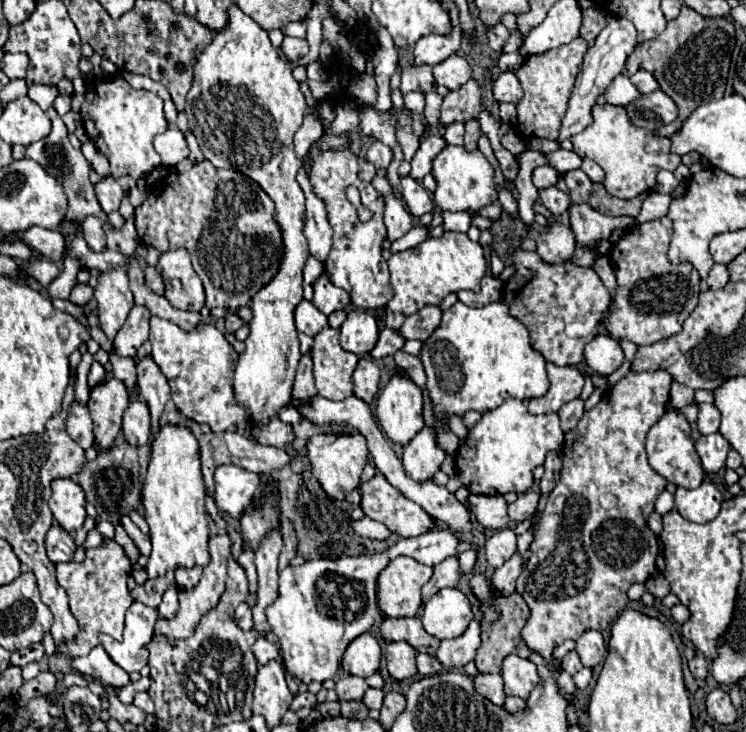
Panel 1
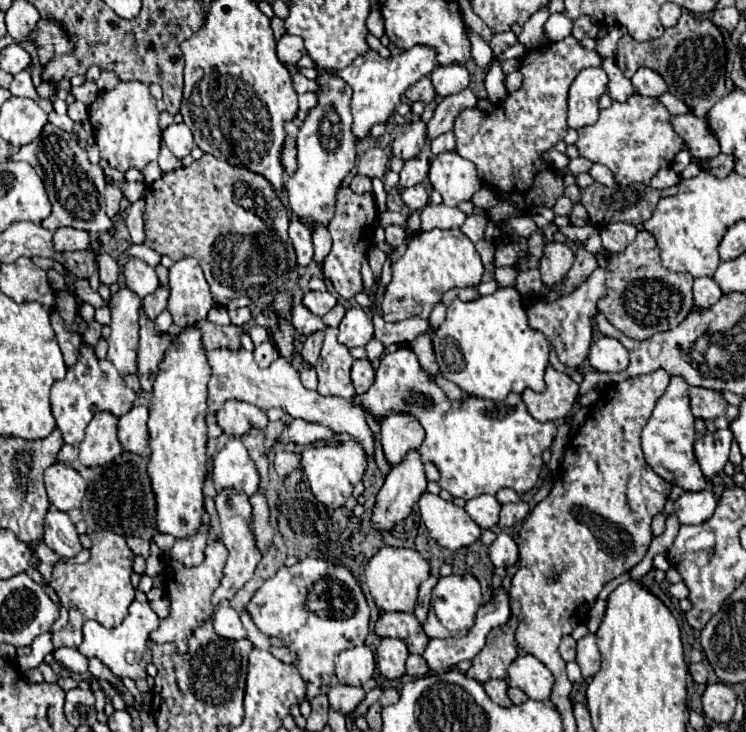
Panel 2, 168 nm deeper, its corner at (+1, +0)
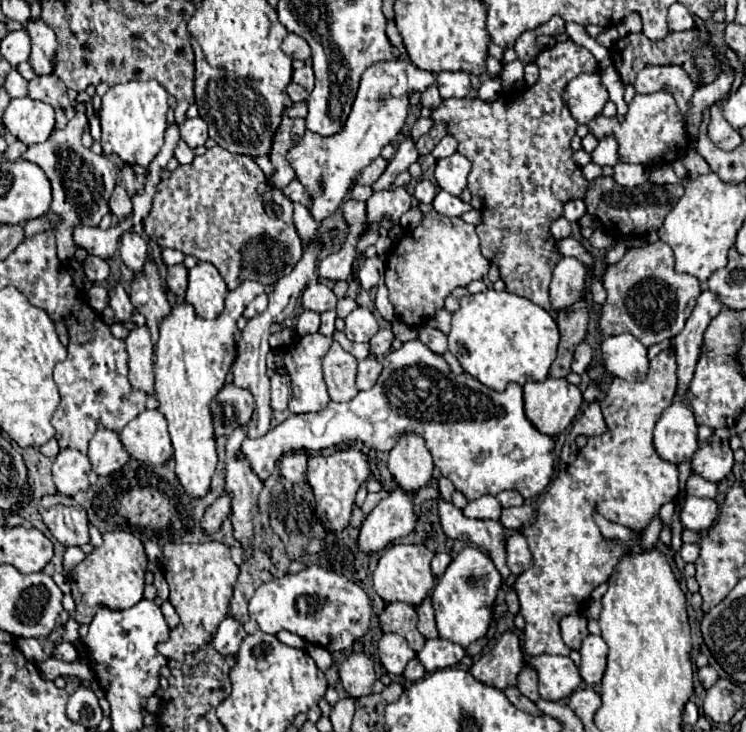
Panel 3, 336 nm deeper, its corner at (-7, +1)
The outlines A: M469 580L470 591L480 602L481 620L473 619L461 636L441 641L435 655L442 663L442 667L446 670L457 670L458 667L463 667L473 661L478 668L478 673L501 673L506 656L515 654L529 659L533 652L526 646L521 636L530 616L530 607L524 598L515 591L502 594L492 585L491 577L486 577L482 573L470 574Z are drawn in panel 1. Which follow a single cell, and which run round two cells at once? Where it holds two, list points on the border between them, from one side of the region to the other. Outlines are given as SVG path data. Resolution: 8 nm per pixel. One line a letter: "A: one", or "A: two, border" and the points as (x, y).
A: two, border (480, 620), (480, 645), (475, 652), (473, 661)

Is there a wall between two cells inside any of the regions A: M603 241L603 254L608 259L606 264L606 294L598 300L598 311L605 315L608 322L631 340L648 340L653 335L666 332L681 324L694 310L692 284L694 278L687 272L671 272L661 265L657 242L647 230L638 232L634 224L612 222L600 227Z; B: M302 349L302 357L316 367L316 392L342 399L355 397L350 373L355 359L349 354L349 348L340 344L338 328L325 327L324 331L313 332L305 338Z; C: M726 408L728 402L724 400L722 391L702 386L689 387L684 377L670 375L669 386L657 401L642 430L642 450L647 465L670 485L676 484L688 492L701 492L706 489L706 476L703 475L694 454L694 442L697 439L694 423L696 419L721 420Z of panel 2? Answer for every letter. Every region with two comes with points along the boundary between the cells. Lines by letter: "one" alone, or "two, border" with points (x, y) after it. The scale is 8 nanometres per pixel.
A: two, border (638, 232), (625, 249), (607, 258)
B: two, border (324, 331), (319, 357), (315, 365)
C: two, border (690, 387), (688, 389), (689, 406), (691, 413), (696, 418)

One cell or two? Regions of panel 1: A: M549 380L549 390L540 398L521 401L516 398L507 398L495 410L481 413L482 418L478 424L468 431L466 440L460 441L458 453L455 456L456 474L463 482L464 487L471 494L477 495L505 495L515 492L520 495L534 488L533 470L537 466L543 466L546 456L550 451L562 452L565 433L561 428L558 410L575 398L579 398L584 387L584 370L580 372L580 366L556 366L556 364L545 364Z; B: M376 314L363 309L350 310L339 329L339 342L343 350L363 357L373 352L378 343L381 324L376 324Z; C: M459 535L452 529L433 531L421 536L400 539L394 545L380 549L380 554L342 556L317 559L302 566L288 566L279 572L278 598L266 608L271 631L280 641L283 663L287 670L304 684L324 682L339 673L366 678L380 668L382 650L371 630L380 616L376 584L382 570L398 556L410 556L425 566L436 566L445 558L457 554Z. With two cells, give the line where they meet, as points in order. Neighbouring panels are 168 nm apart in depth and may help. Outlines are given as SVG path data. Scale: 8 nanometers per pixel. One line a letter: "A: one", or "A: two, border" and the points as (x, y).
A: two, border (526, 402), (526, 408), (533, 414), (548, 413), (550, 411), (556, 413)
B: one
C: two, border (370, 631), (365, 631), (358, 635), (345, 648), (340, 660), (341, 669)

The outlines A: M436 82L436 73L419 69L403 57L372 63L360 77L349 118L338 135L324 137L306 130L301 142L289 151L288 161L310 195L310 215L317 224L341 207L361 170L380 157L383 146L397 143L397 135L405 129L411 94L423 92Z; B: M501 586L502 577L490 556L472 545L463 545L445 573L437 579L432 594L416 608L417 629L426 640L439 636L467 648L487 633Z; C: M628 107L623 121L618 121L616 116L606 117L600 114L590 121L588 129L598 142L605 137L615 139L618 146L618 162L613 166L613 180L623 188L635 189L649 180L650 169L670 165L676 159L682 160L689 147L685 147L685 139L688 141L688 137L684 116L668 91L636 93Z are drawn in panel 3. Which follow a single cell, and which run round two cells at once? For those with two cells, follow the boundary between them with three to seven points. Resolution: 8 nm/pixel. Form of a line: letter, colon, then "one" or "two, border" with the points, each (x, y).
A: one
B: two, border (430, 595), (434, 615), (438, 635)
C: two, border (618, 162), (641, 164), (648, 171)

